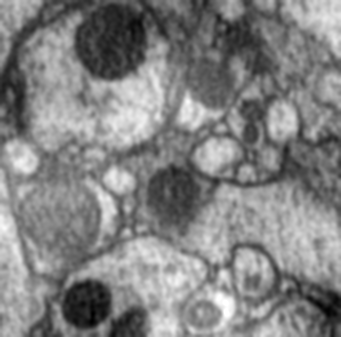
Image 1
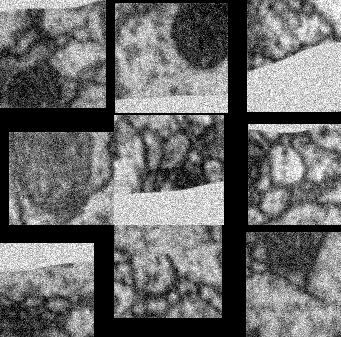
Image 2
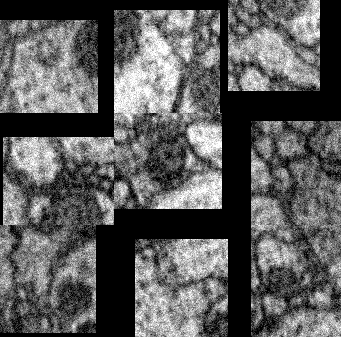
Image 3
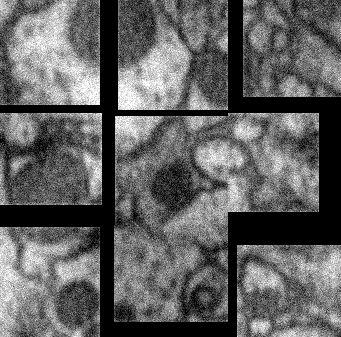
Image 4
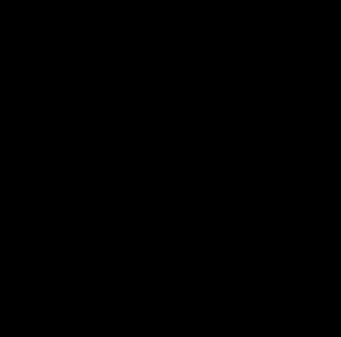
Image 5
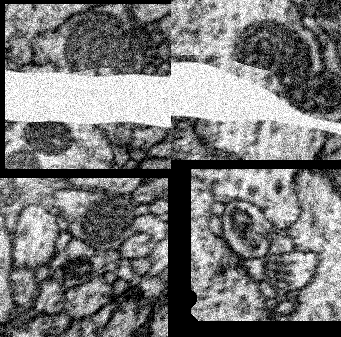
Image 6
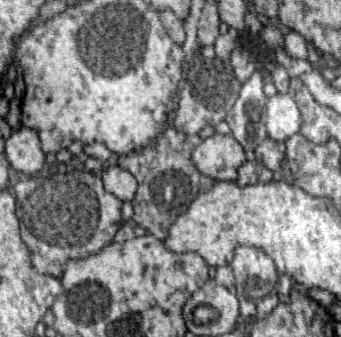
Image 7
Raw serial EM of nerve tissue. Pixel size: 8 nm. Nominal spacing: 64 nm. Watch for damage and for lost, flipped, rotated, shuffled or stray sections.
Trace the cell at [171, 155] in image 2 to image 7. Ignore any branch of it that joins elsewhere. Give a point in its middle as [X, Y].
[208, 29]

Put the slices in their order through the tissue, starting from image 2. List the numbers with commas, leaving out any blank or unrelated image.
2, 1, 7, 6, 4, 3

